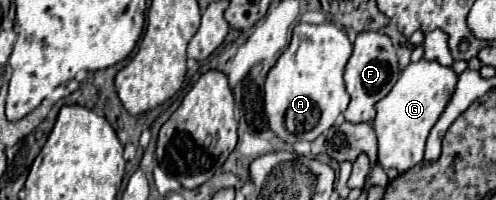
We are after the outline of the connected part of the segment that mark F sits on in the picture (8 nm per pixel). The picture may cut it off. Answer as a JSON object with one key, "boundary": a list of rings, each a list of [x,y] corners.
{"boundary":[[[363,31],[357,35],[353,55],[345,67],[345,85],[347,93],[351,95],[351,103],[345,109],[343,117],[349,123],[371,123],[375,119],[375,103],[383,99],[397,81],[399,63],[393,49],[391,39],[379,31]]]}

